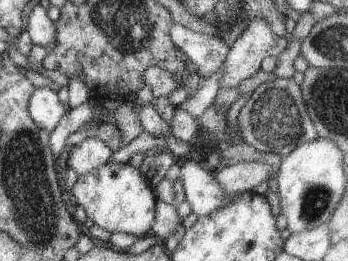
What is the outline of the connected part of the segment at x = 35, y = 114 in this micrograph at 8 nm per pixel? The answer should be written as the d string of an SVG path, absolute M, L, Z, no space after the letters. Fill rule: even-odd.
M46 86L36 88L30 95L28 110L34 123L50 134L60 124L60 119L70 111L70 107L63 105L57 93Z

